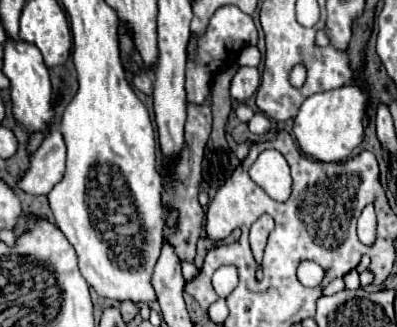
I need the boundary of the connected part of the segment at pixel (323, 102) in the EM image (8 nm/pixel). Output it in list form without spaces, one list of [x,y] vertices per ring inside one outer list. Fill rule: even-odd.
[[[345,85],[333,91],[315,93],[307,97],[293,121],[293,139],[297,141],[303,155],[323,161],[323,163],[339,163],[345,161],[353,149],[363,141],[365,133],[365,107],[367,107],[367,93],[357,85]]]

